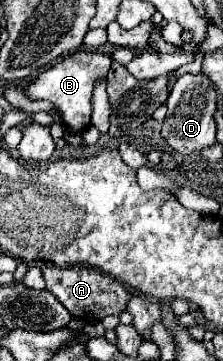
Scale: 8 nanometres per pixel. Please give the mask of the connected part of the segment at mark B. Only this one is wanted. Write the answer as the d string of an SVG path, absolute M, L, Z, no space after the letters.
M77 50L73 54L63 56L59 62L51 64L49 68L43 68L35 80L23 86L23 92L29 100L47 100L55 104L65 130L73 134L83 134L91 126L93 84L97 78L107 76L109 66L111 66L111 58L107 54L95 50Z

